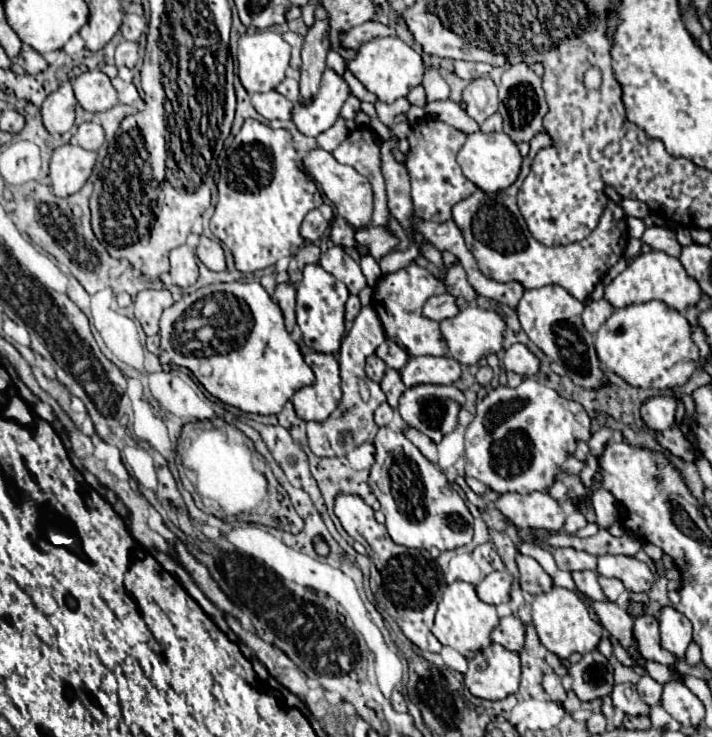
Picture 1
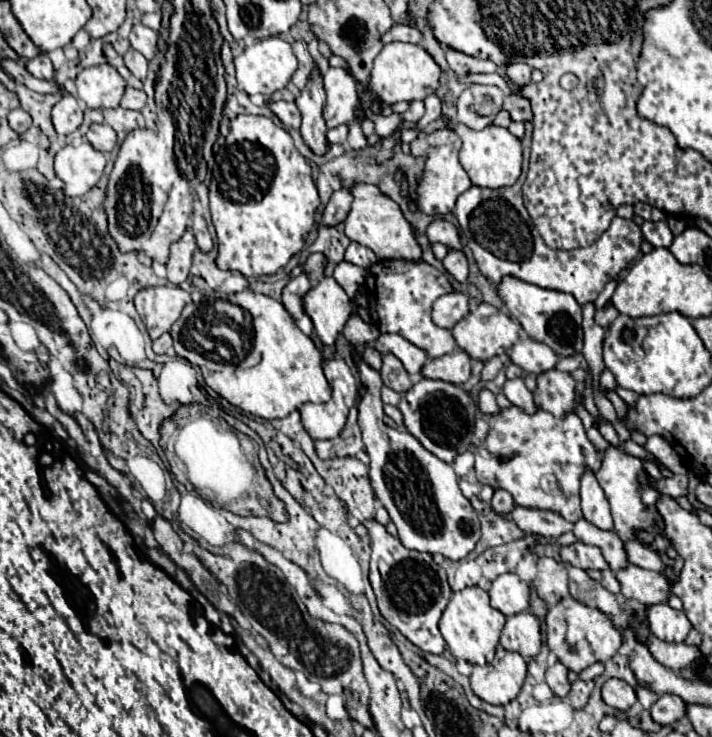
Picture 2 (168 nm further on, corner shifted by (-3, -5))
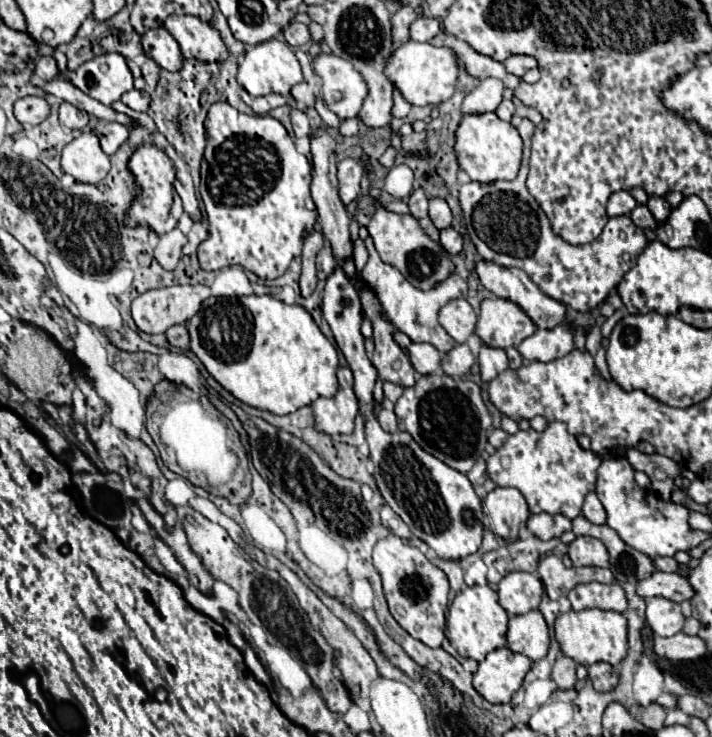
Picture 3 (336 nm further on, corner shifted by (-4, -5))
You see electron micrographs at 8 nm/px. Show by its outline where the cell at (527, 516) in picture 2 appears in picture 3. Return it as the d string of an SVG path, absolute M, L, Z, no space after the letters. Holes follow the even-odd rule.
M541 512L541 514L529 516L529 520L527 520L527 530L531 534L535 534L537 538L541 538L541 540L559 538L563 532L567 532L571 528L573 528L571 520L565 518L565 516L561 516L561 514L551 516L551 514Z

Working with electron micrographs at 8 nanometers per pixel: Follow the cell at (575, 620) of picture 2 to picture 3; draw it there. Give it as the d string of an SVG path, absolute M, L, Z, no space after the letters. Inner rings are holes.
M569 610L559 614L555 620L555 638L561 646L561 652L575 660L577 664L591 666L597 662L619 664L627 656L627 620L623 614L613 610Z

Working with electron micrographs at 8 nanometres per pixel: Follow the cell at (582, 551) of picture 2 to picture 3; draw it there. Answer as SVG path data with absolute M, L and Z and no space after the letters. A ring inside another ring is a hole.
M579 536L569 544L569 558L573 560L573 566L597 566L607 568L609 566L609 554L601 540L591 536Z

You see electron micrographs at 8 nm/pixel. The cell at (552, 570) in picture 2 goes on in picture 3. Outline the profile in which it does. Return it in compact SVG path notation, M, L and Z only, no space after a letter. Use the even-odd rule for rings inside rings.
M547 554L539 560L539 576L551 600L559 600L569 590L573 590L581 582L615 582L613 574L607 568L565 568L561 558L555 554Z

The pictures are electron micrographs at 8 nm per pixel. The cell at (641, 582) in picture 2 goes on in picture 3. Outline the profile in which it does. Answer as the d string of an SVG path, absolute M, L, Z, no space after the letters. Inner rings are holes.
M653 572L649 578L643 578L637 582L637 594L641 598L653 598L661 596L673 602L683 602L693 596L693 590L687 582L687 578L679 574L665 574L665 572Z

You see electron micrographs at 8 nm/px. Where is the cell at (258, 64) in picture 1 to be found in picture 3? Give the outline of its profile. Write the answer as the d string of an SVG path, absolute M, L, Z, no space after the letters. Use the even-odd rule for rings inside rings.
M267 40L255 46L249 46L241 64L239 64L239 72L237 72L237 82L251 94L251 96L265 96L271 92L283 94L287 96L289 90L299 84L303 80L301 76L301 64L295 58L293 48L287 42L279 42L279 40Z

